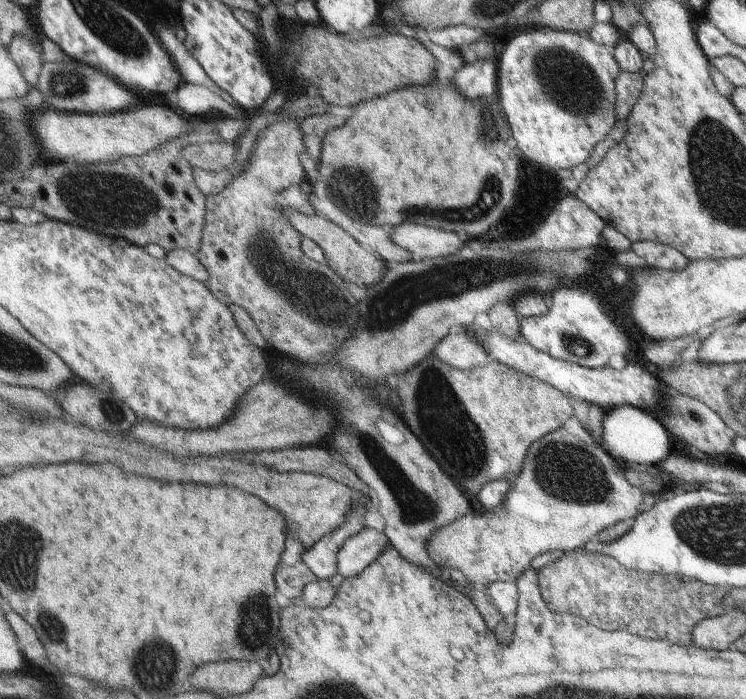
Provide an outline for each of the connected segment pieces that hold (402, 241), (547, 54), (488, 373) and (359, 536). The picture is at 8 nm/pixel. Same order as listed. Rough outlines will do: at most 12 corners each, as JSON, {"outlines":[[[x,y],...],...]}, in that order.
{"outlines":[[[402,224],[391,239],[414,261],[453,255],[465,237]],[[530,28],[497,62],[525,158],[586,162],[617,121],[614,54]],[[428,355],[401,417],[474,494],[514,480],[573,415],[560,389],[493,359]],[[362,529],[342,545],[337,572],[356,576],[390,546],[384,531]]]}

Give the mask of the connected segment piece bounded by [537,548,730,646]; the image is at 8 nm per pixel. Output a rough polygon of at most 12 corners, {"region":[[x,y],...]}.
{"region":[[581,548],[537,571],[553,613],[692,645],[729,588]]}

